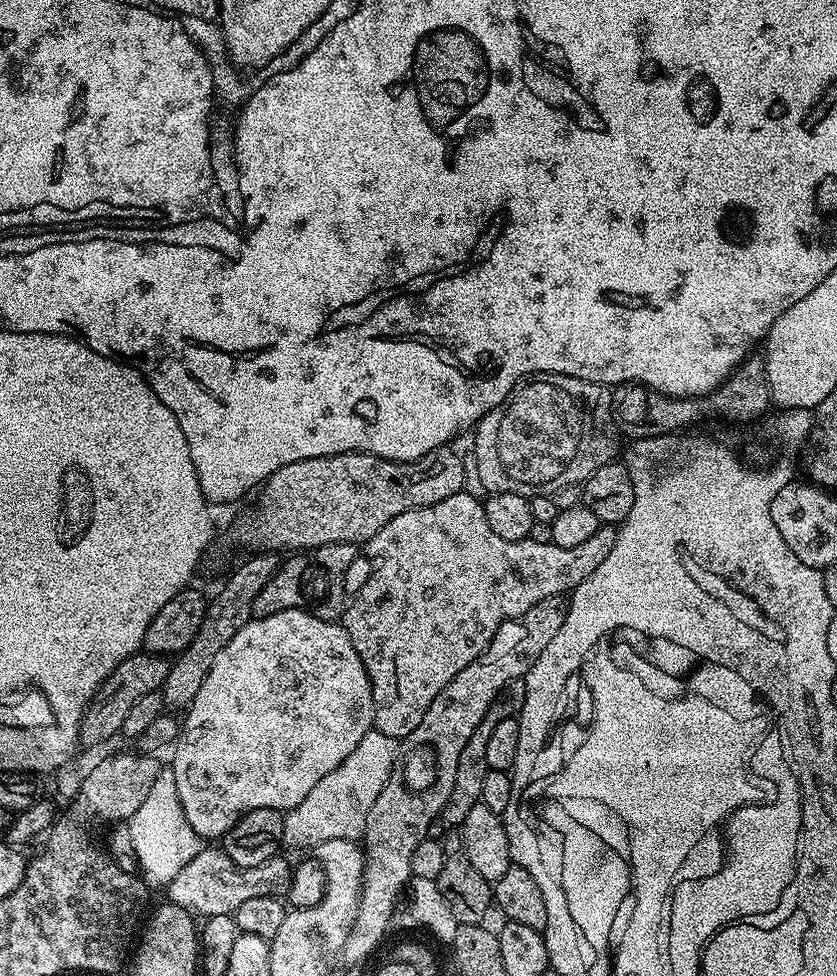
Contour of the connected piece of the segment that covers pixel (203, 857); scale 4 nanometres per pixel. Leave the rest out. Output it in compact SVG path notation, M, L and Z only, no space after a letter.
M201 847L200 852L194 854L194 858L190 858L190 862L186 862L186 866L182 866L182 871L169 882L166 889L166 895L168 895L166 896L167 903L187 908L189 912L197 917L207 918L210 916L231 916L236 913L238 906L242 906L242 902L246 902L250 898L283 897L288 891L288 884L292 881L292 868L282 857L283 855L277 854L266 862L262 862L262 866L243 868L235 864L224 853L223 847Z

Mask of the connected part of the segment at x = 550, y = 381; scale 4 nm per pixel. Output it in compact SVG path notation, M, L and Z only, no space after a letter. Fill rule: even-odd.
M537 372L534 376L526 376L516 385L508 399L502 401L494 410L490 410L483 416L474 429L476 435L476 476L480 484L489 493L509 492L510 494L522 494L529 498L534 496L547 496L556 492L562 486L571 484L583 485L584 481L598 470L598 466L606 466L617 459L616 451L620 448L616 419L612 416L612 394L605 385L586 382L582 378L574 378L566 374L554 374L553 372Z

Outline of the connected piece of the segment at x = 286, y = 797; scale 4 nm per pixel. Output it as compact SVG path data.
M303 607L291 608L278 614L248 620L246 626L242 626L242 630L238 630L238 634L234 634L234 638L226 642L226 646L222 646L218 658L214 658L214 666L210 666L210 674L206 674L206 682L202 682L202 690L198 690L194 702L183 713L180 737L176 739L174 751L171 753L170 784L174 789L175 799L186 814L186 822L190 822L190 826L200 835L201 841L219 841L250 810L269 808L285 813L298 806L298 802L302 802L302 798L306 798L306 794L310 794L310 790L314 790L314 786L318 786L318 782L322 782L322 778L326 778L330 770L338 770L338 766L342 766L342 762L346 762L346 757L354 751L354 746L358 746L358 742L362 742L362 738L366 738L366 734L373 731L372 687L362 666L362 658L358 658L358 650L354 650L346 630L339 623L318 618L315 611L304 611Z

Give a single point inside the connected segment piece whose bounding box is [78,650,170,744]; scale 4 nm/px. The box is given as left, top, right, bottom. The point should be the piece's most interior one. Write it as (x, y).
(143, 672)

